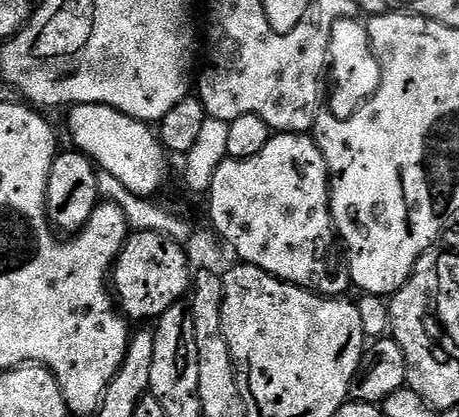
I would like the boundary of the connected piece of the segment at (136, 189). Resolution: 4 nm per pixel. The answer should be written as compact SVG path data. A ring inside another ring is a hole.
M78 103L69 113L69 135L76 150L89 156L104 174L118 179L131 193L146 197L158 194L169 175L170 156L150 124L119 113L106 103Z

